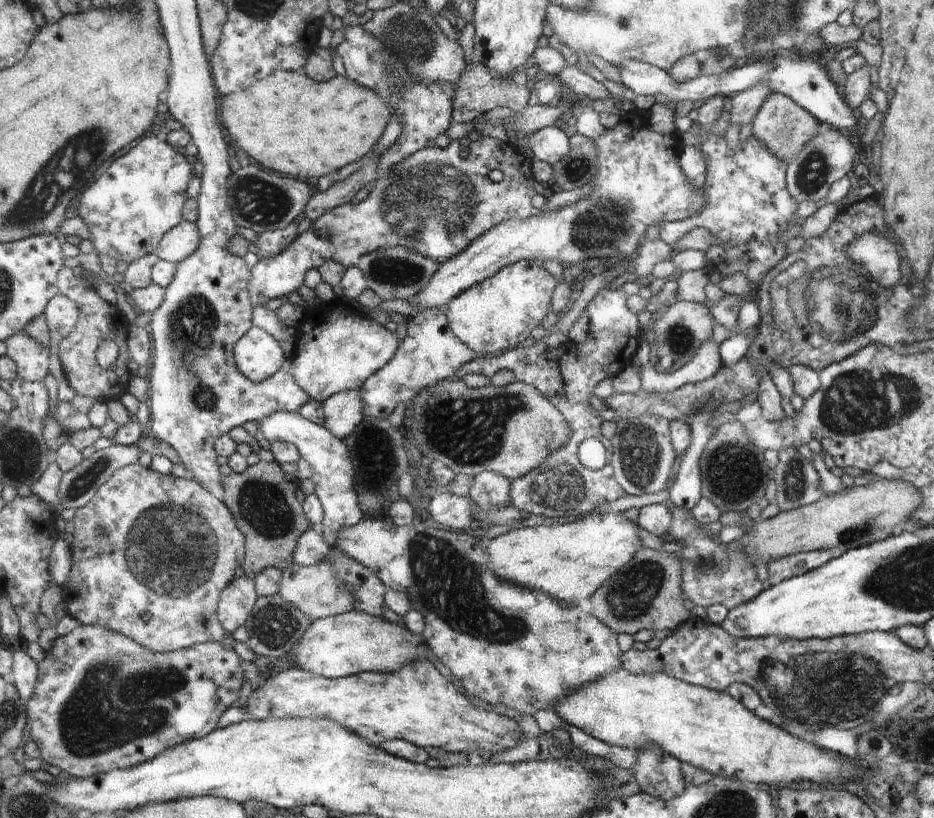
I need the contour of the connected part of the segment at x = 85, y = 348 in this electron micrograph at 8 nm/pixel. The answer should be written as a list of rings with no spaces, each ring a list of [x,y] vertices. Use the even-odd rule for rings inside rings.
[[[68,265],[61,270],[58,290],[60,294],[73,300],[79,308],[76,328],[66,338],[63,338],[57,346],[57,354],[64,370],[64,377],[74,389],[74,392],[80,396],[90,396],[90,398],[97,398],[101,402],[119,399],[128,391],[129,377],[131,376],[128,369],[130,356],[126,344],[130,324],[129,312],[102,300],[96,294],[96,289],[90,280],[74,265]],[[108,339],[114,340],[119,346],[118,360],[110,368],[102,368],[97,363],[96,351],[98,345],[103,340]]]

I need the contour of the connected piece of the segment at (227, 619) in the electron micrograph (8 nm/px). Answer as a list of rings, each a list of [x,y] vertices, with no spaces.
[[[246,575],[232,580],[222,590],[217,617],[228,634],[232,635],[237,628],[245,624],[258,597],[254,580]]]

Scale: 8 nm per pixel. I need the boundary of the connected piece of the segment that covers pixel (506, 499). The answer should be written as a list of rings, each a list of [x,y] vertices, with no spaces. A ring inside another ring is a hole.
[[[482,471],[474,477],[469,497],[478,509],[488,510],[490,506],[502,508],[512,504],[510,491],[512,481],[494,471]]]

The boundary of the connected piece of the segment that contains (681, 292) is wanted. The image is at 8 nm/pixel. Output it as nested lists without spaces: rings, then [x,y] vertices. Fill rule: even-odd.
[[[706,268],[695,271],[682,271],[677,281],[677,295],[668,304],[664,304],[663,307],[654,312],[652,320],[660,319],[662,314],[676,302],[689,301],[709,305],[705,295],[705,286],[709,283],[709,274],[710,272]]]

